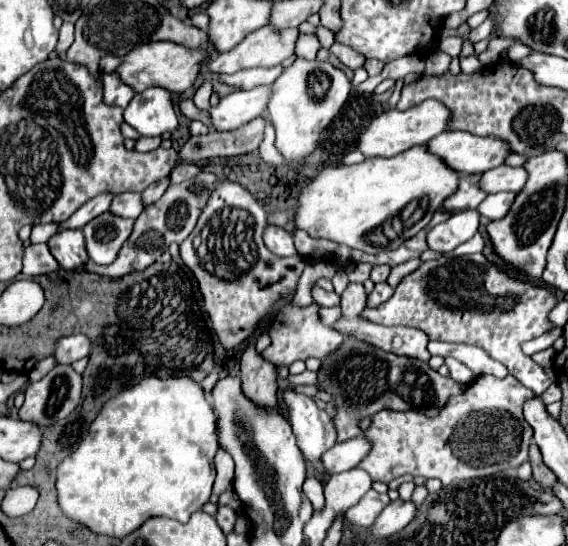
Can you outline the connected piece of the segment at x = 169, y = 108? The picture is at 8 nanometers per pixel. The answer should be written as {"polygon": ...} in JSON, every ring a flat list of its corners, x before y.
{"polygon":[[148,88,134,94,124,110,124,120,140,136,160,136,178,126,170,92,164,88]]}

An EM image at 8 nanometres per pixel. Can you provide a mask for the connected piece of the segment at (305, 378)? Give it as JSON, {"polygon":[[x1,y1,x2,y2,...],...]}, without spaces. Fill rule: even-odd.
{"polygon":[[306,370,306,372,302,372,302,374,298,374,298,376,288,376,288,380,296,386,296,384,318,384,318,376,316,376,316,372,310,372,310,370]]}

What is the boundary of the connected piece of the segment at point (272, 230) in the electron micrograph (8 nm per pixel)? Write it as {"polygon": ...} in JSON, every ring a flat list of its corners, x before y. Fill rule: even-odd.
{"polygon":[[268,226,266,228,266,232,264,232,264,244,276,256,292,256,292,254,296,254,292,234,288,234,284,228,278,228,278,226]]}

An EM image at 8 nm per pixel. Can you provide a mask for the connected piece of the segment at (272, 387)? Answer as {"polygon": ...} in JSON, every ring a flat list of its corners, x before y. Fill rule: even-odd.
{"polygon":[[250,344,242,352,242,366,240,366,240,380,242,380,242,392,252,400,254,404,262,408,276,408,276,370,274,366,262,358,262,354,256,352,254,344]]}

